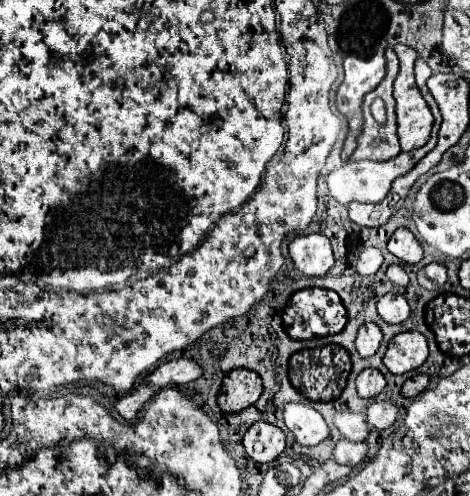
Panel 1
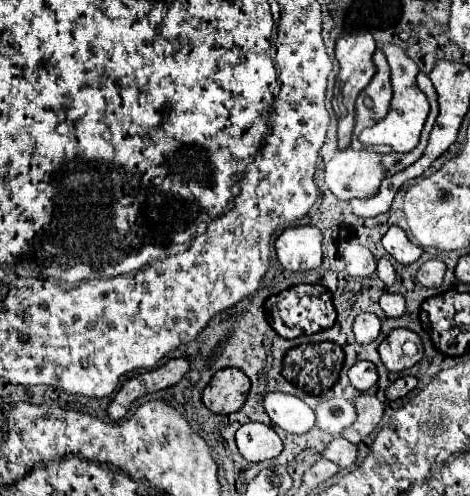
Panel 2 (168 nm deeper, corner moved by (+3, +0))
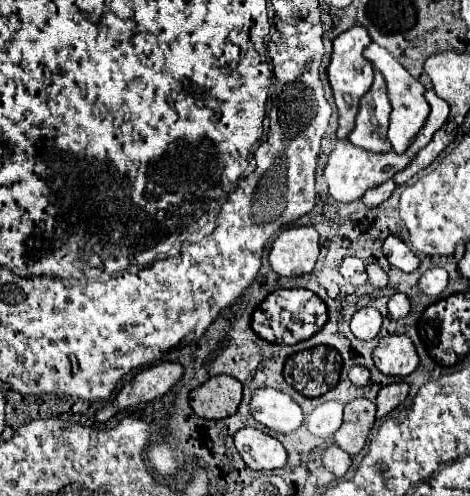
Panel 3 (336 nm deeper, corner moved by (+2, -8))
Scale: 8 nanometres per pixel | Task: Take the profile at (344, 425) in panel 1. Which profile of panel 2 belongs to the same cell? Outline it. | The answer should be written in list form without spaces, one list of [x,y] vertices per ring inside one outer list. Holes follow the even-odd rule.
[[[329,398],[317,404],[315,408],[315,424],[331,436],[339,436],[343,428],[353,422],[353,404],[345,398]]]

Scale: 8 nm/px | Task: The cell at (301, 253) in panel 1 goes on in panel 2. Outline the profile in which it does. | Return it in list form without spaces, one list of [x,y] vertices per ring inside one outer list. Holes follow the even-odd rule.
[[[291,226],[275,240],[277,260],[285,270],[313,270],[321,264],[321,230],[315,226]]]

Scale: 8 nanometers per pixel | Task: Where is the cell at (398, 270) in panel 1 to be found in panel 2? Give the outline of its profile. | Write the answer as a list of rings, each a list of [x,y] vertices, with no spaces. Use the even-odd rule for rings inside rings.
[[[385,258],[377,260],[377,276],[379,276],[385,284],[393,284],[393,282],[395,282],[395,268],[391,266],[389,260],[385,260]]]

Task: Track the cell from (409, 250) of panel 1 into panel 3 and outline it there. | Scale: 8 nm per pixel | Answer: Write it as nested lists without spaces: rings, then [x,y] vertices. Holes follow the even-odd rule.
[[[388,236],[384,240],[384,256],[388,258],[388,262],[396,268],[400,268],[402,272],[414,272],[420,264],[418,256],[398,238],[398,236]]]

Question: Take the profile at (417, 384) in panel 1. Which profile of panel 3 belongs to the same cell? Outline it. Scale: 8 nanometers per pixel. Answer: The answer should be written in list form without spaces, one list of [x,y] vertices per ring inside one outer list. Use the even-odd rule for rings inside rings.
[[[398,382],[398,384],[390,384],[390,386],[384,386],[380,392],[378,392],[378,398],[376,398],[376,404],[378,404],[378,412],[376,416],[382,418],[386,416],[388,412],[392,412],[410,392],[410,386],[406,382]]]

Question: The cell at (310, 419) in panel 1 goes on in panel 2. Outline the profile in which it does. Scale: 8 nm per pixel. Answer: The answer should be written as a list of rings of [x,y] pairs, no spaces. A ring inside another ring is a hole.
[[[267,392],[263,406],[271,422],[289,434],[305,434],[315,426],[313,410],[297,396],[285,392]]]

